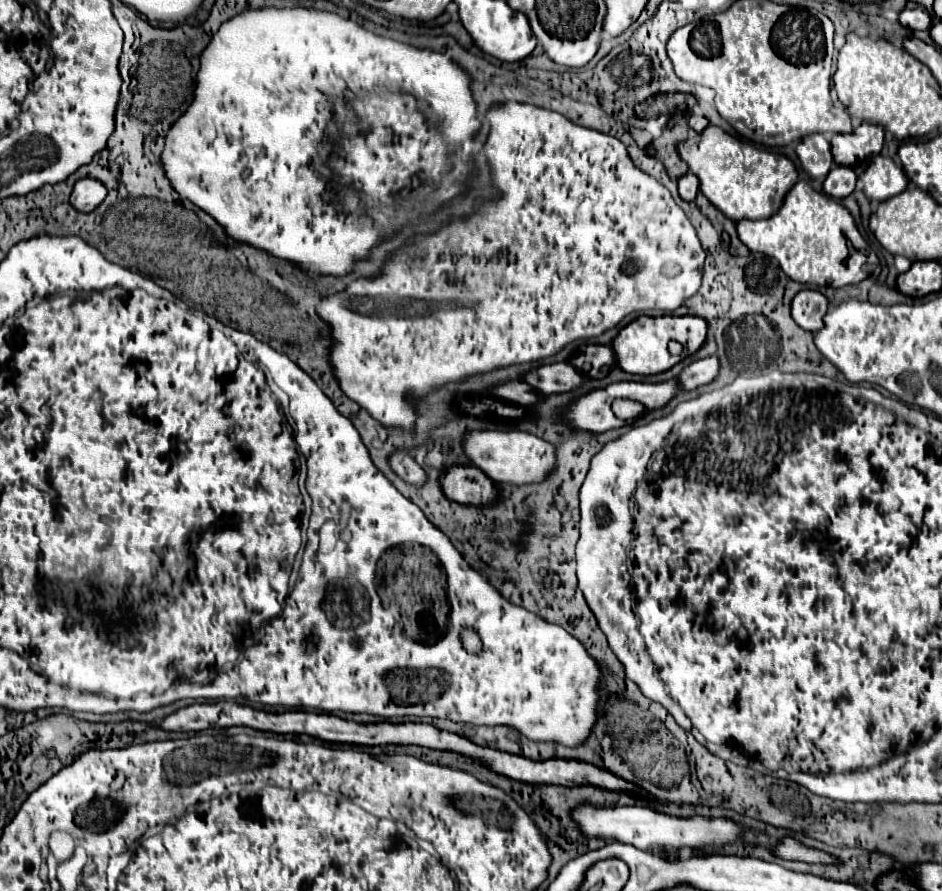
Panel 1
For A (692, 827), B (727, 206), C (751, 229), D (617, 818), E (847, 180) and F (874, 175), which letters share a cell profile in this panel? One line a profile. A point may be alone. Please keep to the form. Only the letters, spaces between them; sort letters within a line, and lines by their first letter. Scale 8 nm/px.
A D
B
C
E
F

